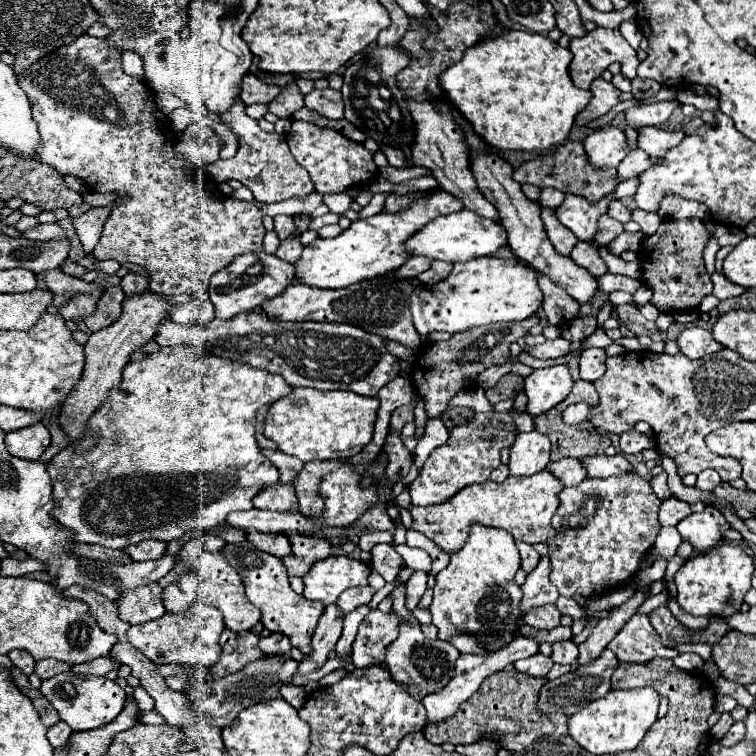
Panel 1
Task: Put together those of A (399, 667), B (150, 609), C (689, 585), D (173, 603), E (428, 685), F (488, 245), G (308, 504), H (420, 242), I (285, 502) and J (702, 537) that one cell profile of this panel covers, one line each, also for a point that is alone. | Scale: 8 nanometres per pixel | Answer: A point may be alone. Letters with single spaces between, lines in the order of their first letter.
A E
B
C
D
F H
G
I
J

